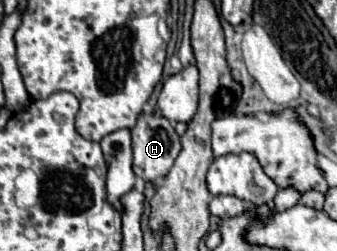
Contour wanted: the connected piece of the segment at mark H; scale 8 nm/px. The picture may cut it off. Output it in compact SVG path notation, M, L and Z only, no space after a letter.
M158 112L140 114L132 128L134 174L146 182L166 176L180 152L180 136Z

